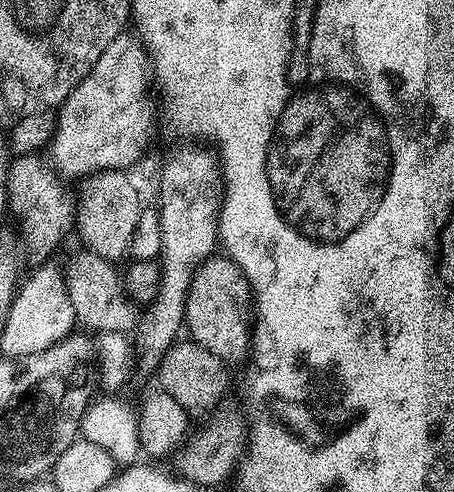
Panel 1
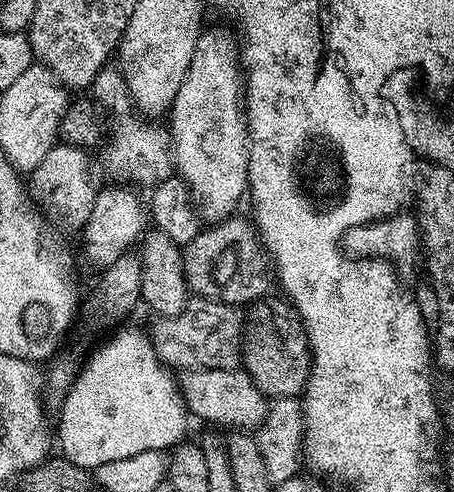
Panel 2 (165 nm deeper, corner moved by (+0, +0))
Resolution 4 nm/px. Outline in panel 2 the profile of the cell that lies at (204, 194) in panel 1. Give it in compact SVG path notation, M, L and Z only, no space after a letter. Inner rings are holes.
M205 27L197 40L197 48L170 109L172 124L172 158L175 175L192 193L192 203L204 222L227 220L237 211L240 199L248 192L248 118L246 115L246 80L242 75L242 48L235 31Z

